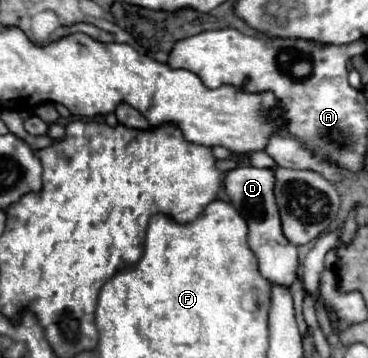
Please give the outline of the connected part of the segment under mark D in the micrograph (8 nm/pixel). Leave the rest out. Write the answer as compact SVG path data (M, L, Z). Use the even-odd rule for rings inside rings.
M250 164L230 170L224 178L224 190L232 206L248 224L248 244L258 258L260 274L272 282L288 286L294 282L298 272L298 248L286 240L282 234L282 224L278 218L278 204L274 202L274 170L254 168Z

